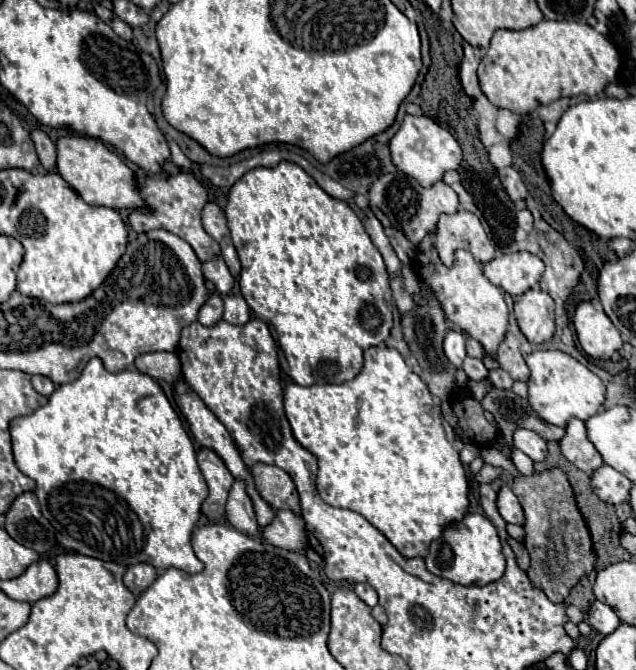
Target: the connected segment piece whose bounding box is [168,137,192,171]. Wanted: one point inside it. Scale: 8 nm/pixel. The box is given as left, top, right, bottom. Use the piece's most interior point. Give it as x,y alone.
178,157

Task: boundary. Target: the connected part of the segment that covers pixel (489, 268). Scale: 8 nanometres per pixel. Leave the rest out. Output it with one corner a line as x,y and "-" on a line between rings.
510,253
494,257
484,263
482,269
494,285
502,287
512,297
518,297
538,285
544,273
544,263
532,253

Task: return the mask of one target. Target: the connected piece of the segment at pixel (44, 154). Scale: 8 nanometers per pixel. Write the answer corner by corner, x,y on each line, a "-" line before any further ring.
34,129
30,135
32,135
32,141
34,141
34,147
36,147
36,153
40,157
42,167
46,171
54,169
54,165
56,165
56,147
54,147
54,141
42,129

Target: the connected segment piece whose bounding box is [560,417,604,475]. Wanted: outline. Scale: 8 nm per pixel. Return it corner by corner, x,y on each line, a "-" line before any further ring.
572,417
566,425
566,433
560,439
560,451
570,463
574,463
578,469
586,471
588,475
604,463
600,453
596,451
596,447
586,437
584,421
580,421
576,417

